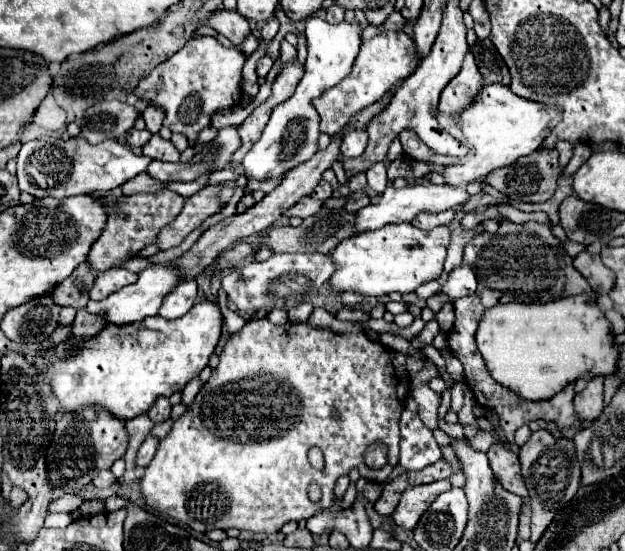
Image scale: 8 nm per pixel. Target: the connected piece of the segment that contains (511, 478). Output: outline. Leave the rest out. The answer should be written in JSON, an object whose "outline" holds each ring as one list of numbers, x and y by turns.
{"outline":[[492,444,488,450,488,458,490,458,490,466,494,470,494,476,500,480,500,484,506,490,526,498,528,490,526,490,526,484,524,484,524,478,520,472,518,456,500,444]]}

